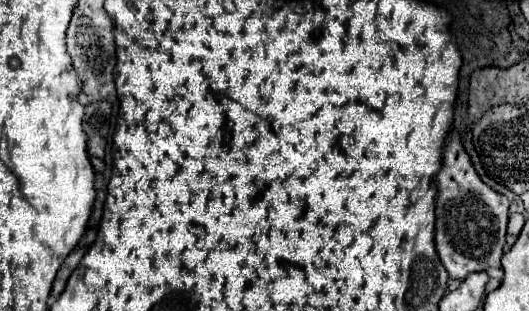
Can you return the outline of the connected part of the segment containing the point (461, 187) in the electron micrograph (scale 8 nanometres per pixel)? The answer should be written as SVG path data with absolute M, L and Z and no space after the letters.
M451 132L445 138L443 146L443 166L437 174L437 196L435 196L435 248L439 254L439 260L443 262L445 270L449 272L451 278L463 280L473 272L487 270L487 268L497 268L501 266L501 254L505 246L505 230L507 230L507 220L509 220L509 200L507 196L495 192L489 188L479 174L475 172L469 154L465 152L461 144L461 136Z

